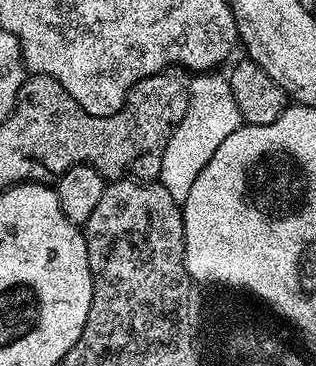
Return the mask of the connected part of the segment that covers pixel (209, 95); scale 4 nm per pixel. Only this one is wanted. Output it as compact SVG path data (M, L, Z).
M196 73L189 78L188 108L166 145L166 153L162 153L158 181L166 193L170 193L170 197L181 205L186 201L186 193L190 193L190 185L194 185L198 173L206 169L206 161L218 153L218 147L230 137L230 133L242 126L238 101L234 101L228 80L223 74L216 74L220 73Z

